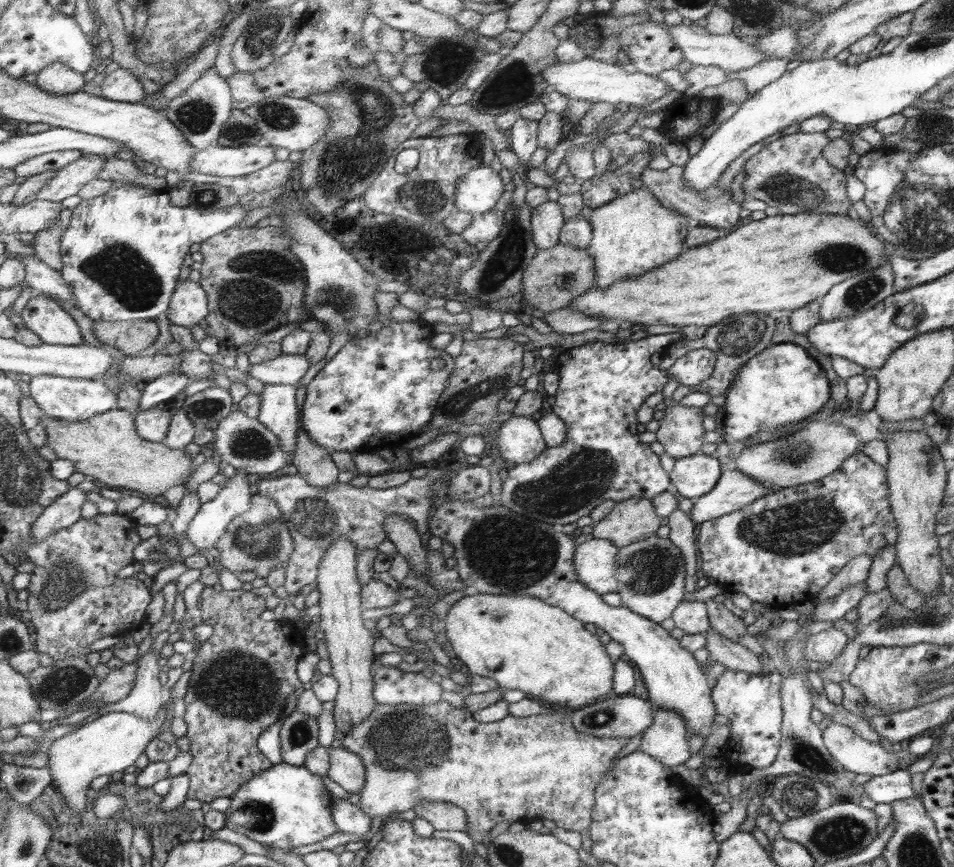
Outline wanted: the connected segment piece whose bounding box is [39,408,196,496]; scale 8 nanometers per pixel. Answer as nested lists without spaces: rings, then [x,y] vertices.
[[[110,409],[109,412],[78,422],[59,420],[43,414],[39,424],[42,424],[46,430],[46,446],[54,450],[58,459],[70,460],[74,464],[76,472],[82,472],[87,478],[99,480],[111,489],[126,488],[136,490],[136,492],[140,491],[146,496],[162,495],[164,491],[184,484],[192,475],[192,471],[196,469],[191,456],[186,453],[184,448],[170,448],[163,443],[144,440],[135,427],[134,416],[124,409]]]

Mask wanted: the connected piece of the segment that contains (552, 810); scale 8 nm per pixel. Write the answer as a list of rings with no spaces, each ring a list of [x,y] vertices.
[[[447,701],[432,703],[428,706],[408,706],[408,705],[392,705],[379,704],[376,706],[372,714],[364,719],[364,722],[358,723],[356,726],[348,728],[346,735],[342,740],[342,747],[349,752],[355,753],[366,768],[366,783],[364,789],[360,791],[360,806],[359,809],[370,818],[376,816],[384,819],[390,814],[396,812],[406,812],[410,808],[416,807],[420,802],[428,802],[428,800],[436,802],[448,802],[450,804],[459,805],[468,815],[468,834],[472,840],[476,842],[484,842],[488,833],[496,824],[507,820],[514,823],[515,821],[531,821],[537,825],[546,818],[553,820],[557,826],[564,830],[572,830],[572,832],[589,832],[591,824],[594,822],[595,794],[598,790],[599,783],[602,782],[603,776],[611,765],[611,761],[616,758],[616,755],[625,747],[630,738],[618,738],[614,736],[594,736],[588,733],[580,732],[571,723],[571,717],[566,714],[538,714],[538,716],[527,716],[524,718],[506,716],[502,720],[496,722],[478,722],[474,719],[470,711],[466,711],[459,707],[453,706]]]

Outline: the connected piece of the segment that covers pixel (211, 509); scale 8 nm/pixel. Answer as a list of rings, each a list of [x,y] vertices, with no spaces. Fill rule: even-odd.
[[[236,468],[234,476],[228,480],[228,484],[220,490],[216,497],[211,501],[202,503],[200,510],[196,513],[192,521],[190,521],[185,532],[188,540],[196,548],[213,551],[220,536],[226,532],[230,521],[250,509],[250,505],[252,505],[252,494],[250,493],[250,483],[247,475],[248,472],[244,468]]]

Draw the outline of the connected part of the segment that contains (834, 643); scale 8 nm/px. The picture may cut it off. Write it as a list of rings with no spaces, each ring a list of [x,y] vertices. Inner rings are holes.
[[[832,626],[829,630],[810,635],[803,647],[806,662],[817,665],[832,663],[842,653],[848,638],[842,630]]]

